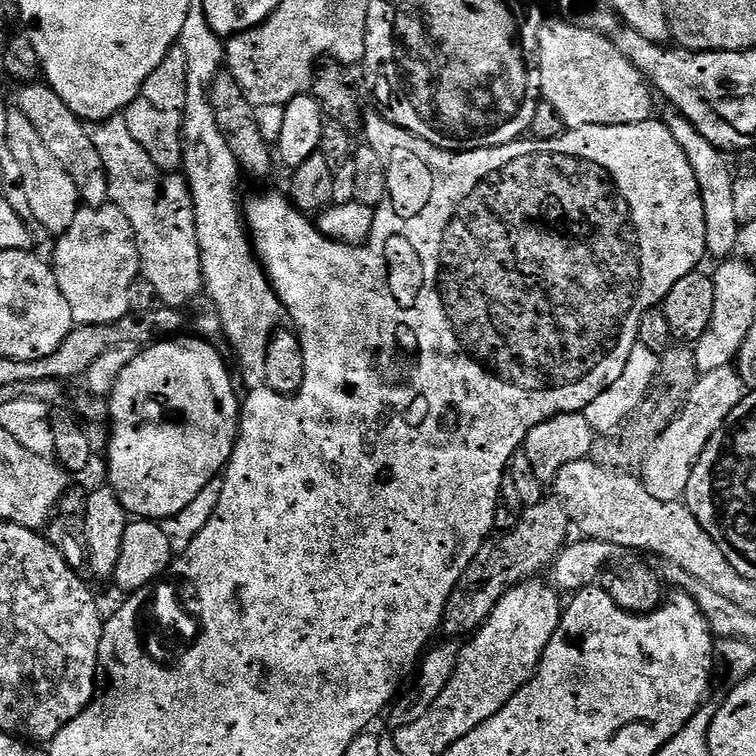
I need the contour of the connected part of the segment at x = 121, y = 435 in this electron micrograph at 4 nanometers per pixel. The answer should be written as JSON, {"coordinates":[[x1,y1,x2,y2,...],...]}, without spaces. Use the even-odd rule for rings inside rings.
{"coordinates":[[167,338,159,342,147,345,143,350,137,351,129,364,124,367,122,374,112,386,110,393,110,407,112,409,112,441,108,444,106,459,108,459,108,480,107,483,116,491,116,497,122,502,122,506,128,511,129,517,153,522,163,522,174,514,186,510,202,490,214,479,217,479,227,468,229,460,232,459,232,451,236,445,236,436,240,433,240,405,241,397,236,397,236,388,232,385,234,372,224,361,222,353,216,349,215,343,203,338,191,338,192,340,178,340,180,338]]}

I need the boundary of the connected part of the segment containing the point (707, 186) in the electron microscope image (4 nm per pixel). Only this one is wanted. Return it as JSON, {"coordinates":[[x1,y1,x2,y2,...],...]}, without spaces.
{"coordinates":[[672,114,672,117,667,117,666,123,670,134,674,134,674,142,682,146,682,154,686,154,686,160,694,170,694,178,698,178,698,190,702,194,702,214,706,218,706,253,709,257,713,256,716,262,725,261,736,252,738,234,742,227,734,206,736,176,728,165,729,157,721,149,706,142,706,138,702,138,702,134,698,134,698,130,684,116]]}

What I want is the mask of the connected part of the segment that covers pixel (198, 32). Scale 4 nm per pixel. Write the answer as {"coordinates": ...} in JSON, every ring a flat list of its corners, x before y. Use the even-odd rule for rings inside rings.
{"coordinates":[[193,2,190,6,190,14,186,14,186,23,182,25,178,47,186,50,186,114,184,115,182,172,188,181,188,189,192,192,194,202,198,250,204,275,204,292,212,299,211,307,220,315,224,336,229,346,232,347,233,354,236,355,235,367,238,369,239,379,240,376,244,379,245,389,263,388,266,385,266,350,270,346,270,338,277,328,281,327,282,305,264,272,264,267,260,265,260,257,256,254,246,227,242,200,240,204,240,180,242,181,240,164,234,158,234,150,226,146,226,138,222,138,222,130,218,130,218,122,214,122,212,83,225,67,226,44,206,20,203,3]]}

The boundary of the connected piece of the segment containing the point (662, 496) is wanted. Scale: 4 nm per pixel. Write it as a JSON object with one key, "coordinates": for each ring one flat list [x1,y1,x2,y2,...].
{"coordinates":[[735,367,714,369,697,375,690,398,686,398,683,408,673,415,670,426,666,426,663,434,647,449,642,479,653,498,659,498,661,502,683,501,686,486,690,486,690,474,694,474,694,466,702,450,706,450,710,438,718,434,722,422,730,418,734,406,742,403,745,395,744,379]]}

